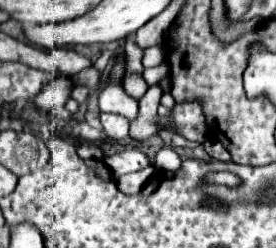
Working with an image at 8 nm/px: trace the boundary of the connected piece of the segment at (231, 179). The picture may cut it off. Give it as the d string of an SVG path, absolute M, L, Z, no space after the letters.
M227 171L210 172L205 176L203 181L209 184L227 185L228 187L236 187L241 183L241 180L237 175Z

